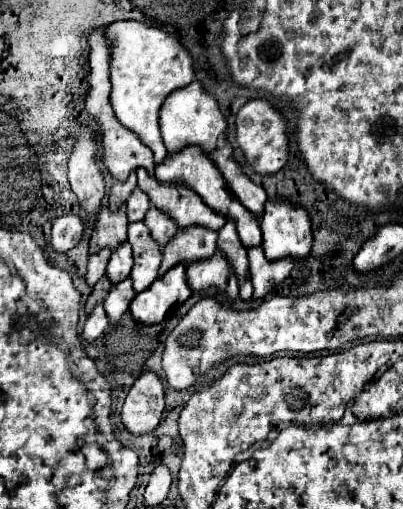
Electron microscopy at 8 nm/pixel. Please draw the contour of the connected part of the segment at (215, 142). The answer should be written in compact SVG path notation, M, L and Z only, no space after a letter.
M190 82L188 86L172 92L164 100L160 108L160 132L162 132L162 140L168 154L176 154L178 150L184 150L188 146L198 146L200 150L204 150L206 156L216 164L216 168L220 170L220 174L224 176L226 184L236 194L240 204L248 212L252 212L256 218L262 216L264 204L266 204L266 192L262 186L254 184L234 162L232 146L226 140L226 120L218 108L218 102L214 96L206 94L198 82Z

